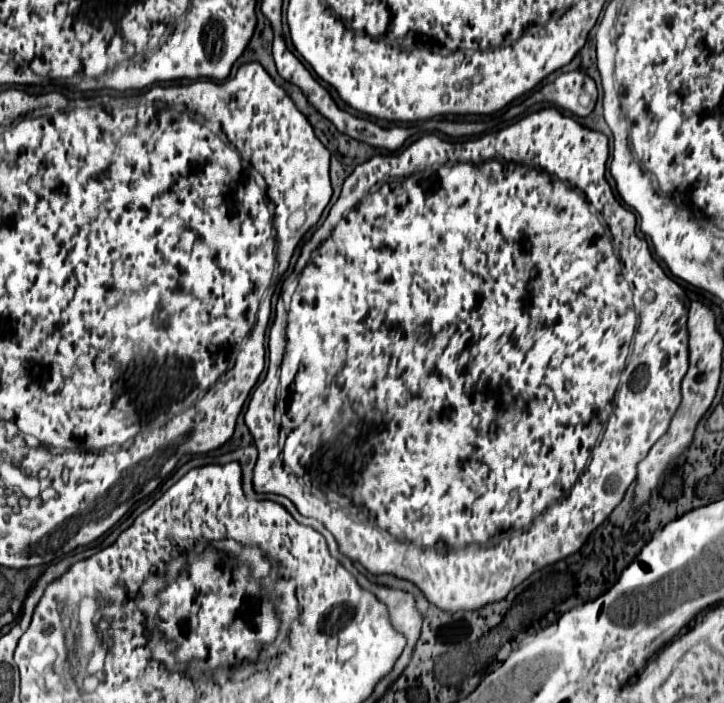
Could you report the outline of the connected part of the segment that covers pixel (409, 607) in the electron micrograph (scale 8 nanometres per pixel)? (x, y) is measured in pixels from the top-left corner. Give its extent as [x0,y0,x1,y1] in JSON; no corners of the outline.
[301,516,421,686]

